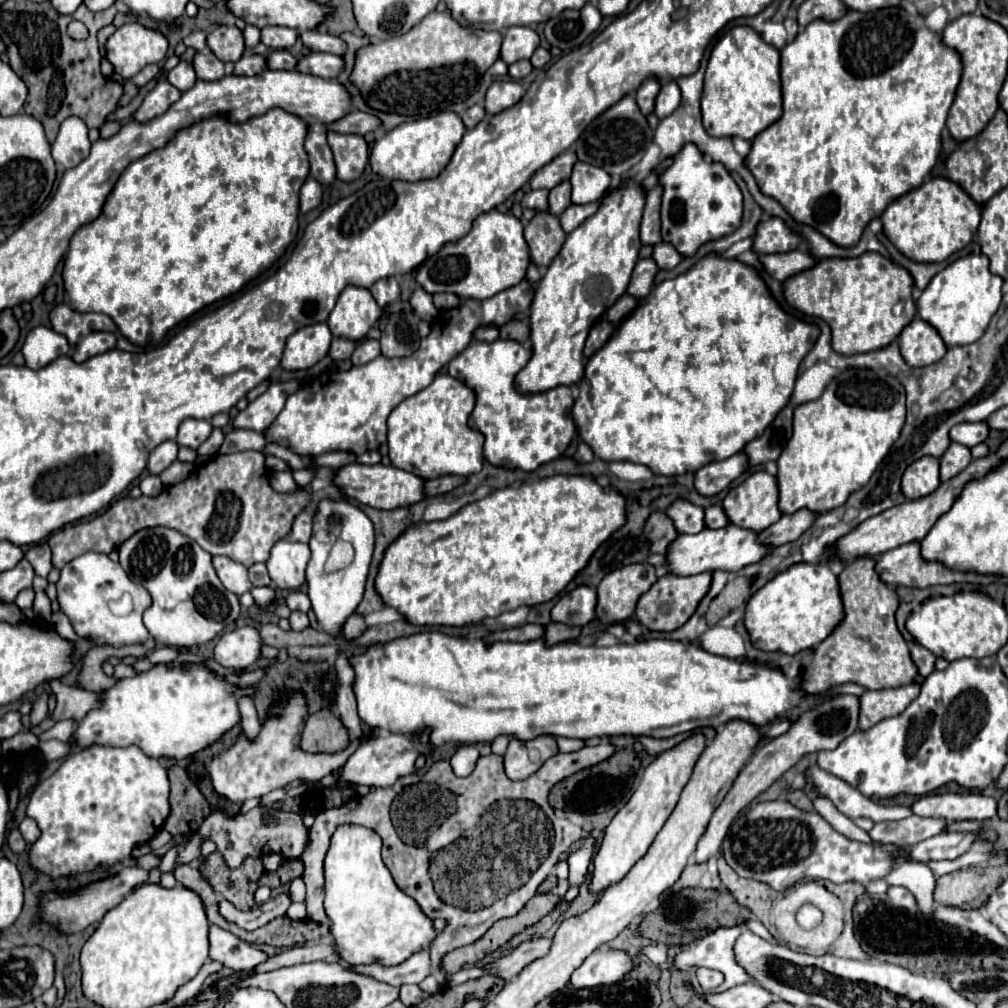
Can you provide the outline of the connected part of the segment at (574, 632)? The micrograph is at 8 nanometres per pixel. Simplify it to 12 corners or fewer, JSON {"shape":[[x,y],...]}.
{"shape":[[548,623],[544,639],[548,645],[576,639],[580,627]]}

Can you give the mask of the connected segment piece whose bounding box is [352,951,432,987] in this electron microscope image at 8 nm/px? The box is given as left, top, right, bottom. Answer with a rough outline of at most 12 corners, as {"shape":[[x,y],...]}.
{"shape":[[416,953],[396,967],[360,965],[358,973],[390,985],[420,983],[430,969],[430,953]]}

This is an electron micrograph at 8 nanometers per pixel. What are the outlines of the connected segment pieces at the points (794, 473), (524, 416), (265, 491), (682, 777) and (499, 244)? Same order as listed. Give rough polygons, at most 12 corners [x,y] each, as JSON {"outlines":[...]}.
{"outlines":[[[846,369],[794,409],[782,513],[832,511],[900,435],[904,387]],[[472,341],[448,373],[476,395],[484,459],[534,471],[576,433],[570,387],[520,393],[532,349]],[[260,451],[214,455],[48,539],[54,567],[158,525],[264,563],[302,511]],[[692,735],[658,755],[604,829],[592,891],[648,851],[706,747]],[[496,209],[416,269],[428,293],[488,299],[530,263],[522,223]]]}

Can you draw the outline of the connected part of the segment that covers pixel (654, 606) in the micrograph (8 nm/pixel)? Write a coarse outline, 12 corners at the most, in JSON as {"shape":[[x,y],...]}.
{"shape":[[710,573],[660,577],[636,605],[650,631],[672,631],[708,593]]}

